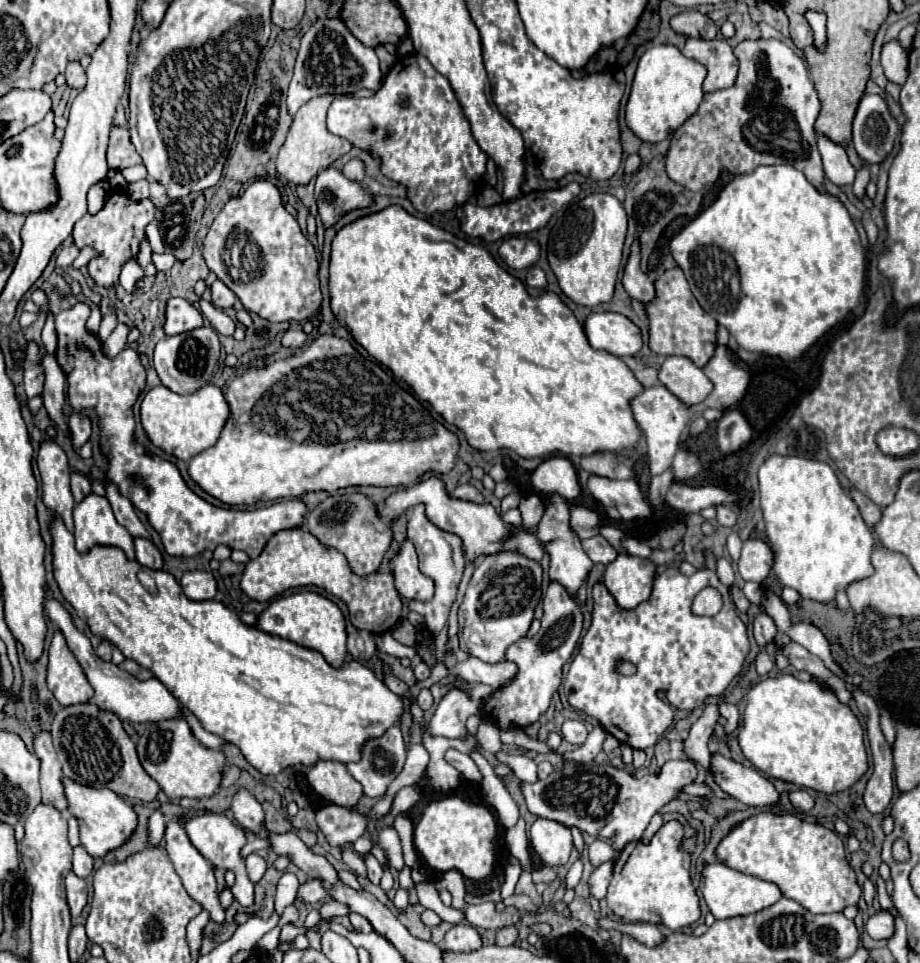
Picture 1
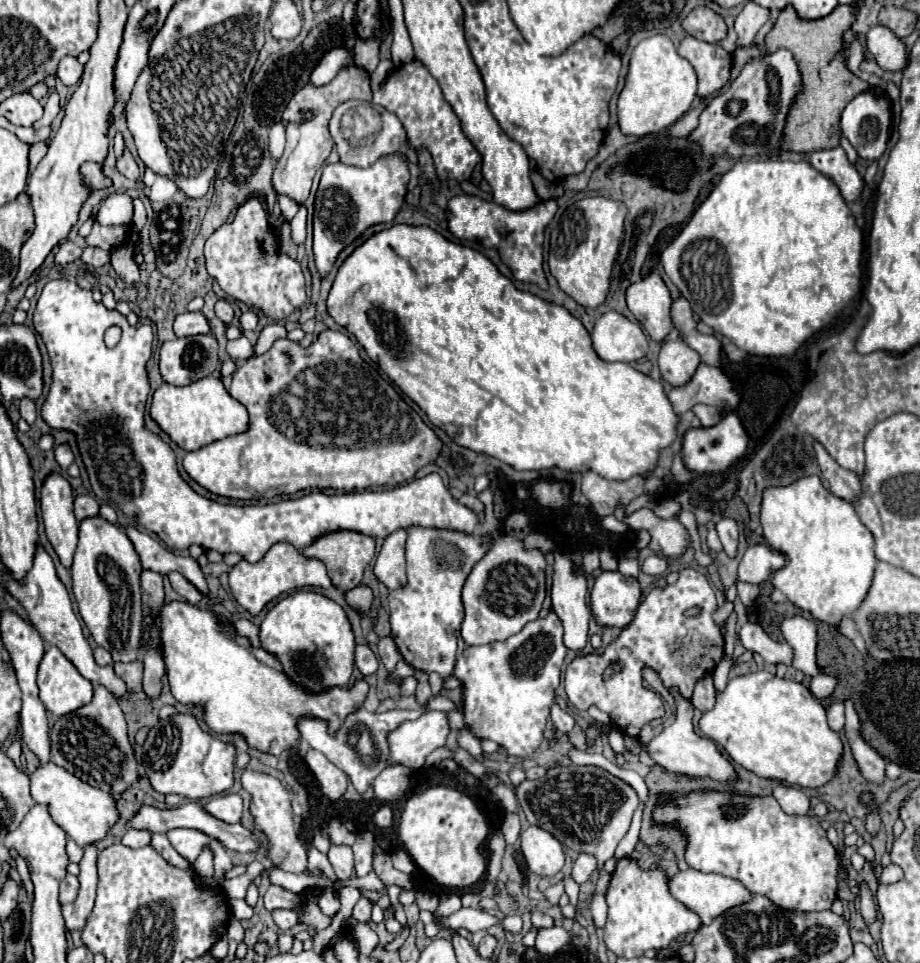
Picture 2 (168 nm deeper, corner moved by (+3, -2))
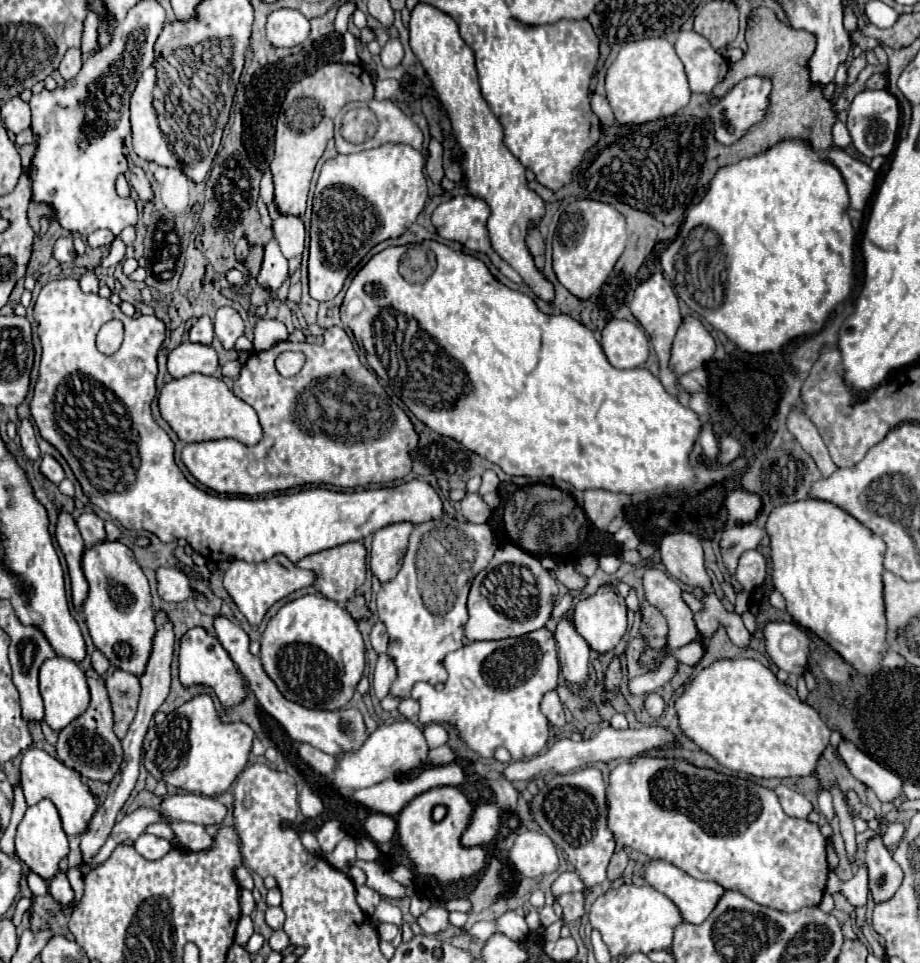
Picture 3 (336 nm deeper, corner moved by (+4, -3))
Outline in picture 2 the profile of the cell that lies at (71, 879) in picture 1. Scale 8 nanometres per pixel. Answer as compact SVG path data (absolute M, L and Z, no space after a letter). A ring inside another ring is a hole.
M66 875L64 881L60 883L60 905L68 905L68 903L74 903L76 901L76 895L78 895L78 879L74 875Z

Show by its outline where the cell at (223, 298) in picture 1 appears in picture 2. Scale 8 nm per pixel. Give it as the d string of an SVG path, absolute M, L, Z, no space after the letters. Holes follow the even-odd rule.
M218 299L216 315L218 315L218 319L222 319L228 325L232 321L232 317L234 317L234 309L232 309L232 305L226 299Z

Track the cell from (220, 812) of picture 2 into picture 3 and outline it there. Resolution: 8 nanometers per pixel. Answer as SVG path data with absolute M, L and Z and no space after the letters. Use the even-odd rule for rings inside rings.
M175 794L165 796L159 804L159 812L167 820L183 820L195 824L221 824L227 808L209 796L199 794Z

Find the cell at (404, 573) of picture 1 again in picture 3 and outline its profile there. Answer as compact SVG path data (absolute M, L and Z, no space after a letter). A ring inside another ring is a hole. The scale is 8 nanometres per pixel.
M397 522L373 534L369 566L371 572L379 578L379 582L387 582L399 572L411 530L411 522Z

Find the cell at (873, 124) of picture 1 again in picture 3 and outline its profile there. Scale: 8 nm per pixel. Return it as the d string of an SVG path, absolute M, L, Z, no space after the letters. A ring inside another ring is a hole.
M863 90L859 92L849 108L847 128L855 148L867 156L889 156L897 142L897 128L899 128L899 102L889 90Z

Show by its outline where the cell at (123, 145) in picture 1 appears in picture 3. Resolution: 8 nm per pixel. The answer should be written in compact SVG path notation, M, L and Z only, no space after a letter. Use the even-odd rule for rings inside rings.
M135 166L135 168L129 170L129 184L139 194L139 198L143 202L153 202L153 190L151 190L151 184L149 184L143 168Z

